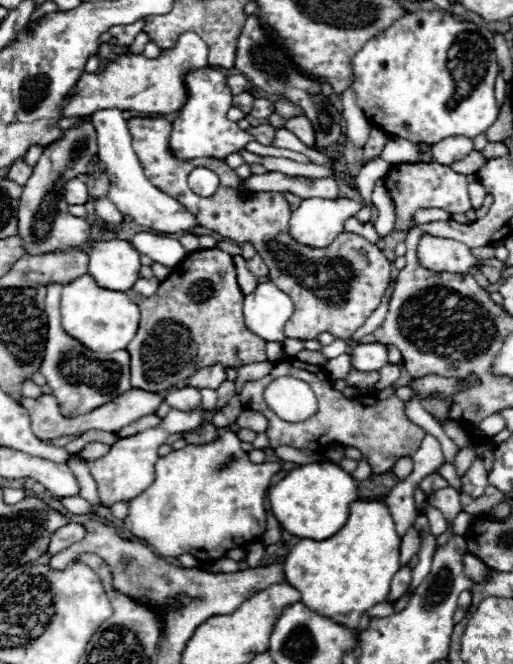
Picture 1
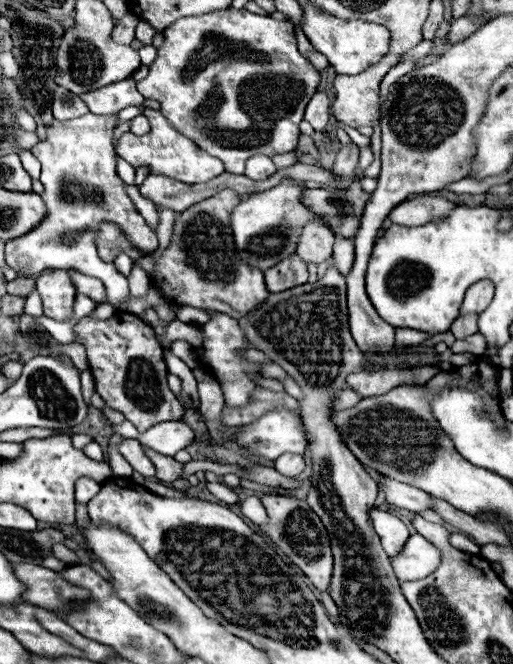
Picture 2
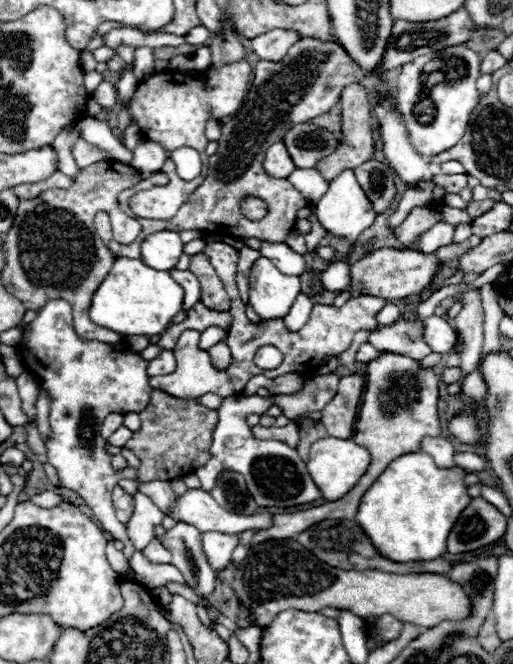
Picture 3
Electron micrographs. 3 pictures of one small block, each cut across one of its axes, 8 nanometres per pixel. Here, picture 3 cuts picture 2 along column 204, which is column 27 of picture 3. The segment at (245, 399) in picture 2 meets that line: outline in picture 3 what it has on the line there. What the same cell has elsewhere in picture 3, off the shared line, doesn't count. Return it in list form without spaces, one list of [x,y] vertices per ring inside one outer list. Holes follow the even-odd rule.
[[[64,300],[46,302],[38,310],[38,316],[32,322],[22,324],[20,330],[22,340],[18,342],[18,352],[26,368],[36,374],[40,388],[44,388],[52,400],[52,438],[46,444],[48,460],[58,470],[60,484],[84,498],[102,528],[108,530],[112,538],[124,542],[124,554],[129,560],[136,550],[124,532],[124,524],[116,520],[112,490],[124,478],[136,480],[138,468],[112,468],[112,456],[106,452],[106,440],[100,436],[100,426],[112,412],[142,412],[148,406],[148,398],[152,394],[152,388],[148,386],[150,376],[146,372],[148,360],[122,342],[106,344],[78,338],[72,326],[72,308]]]

